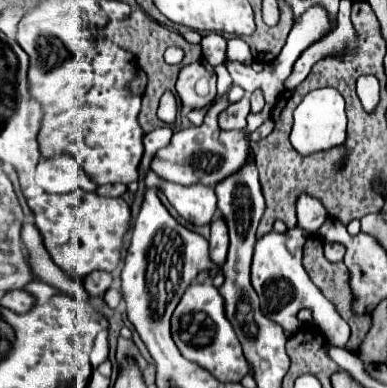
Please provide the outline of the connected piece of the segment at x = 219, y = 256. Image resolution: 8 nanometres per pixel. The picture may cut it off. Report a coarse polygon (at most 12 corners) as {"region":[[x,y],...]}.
{"region":[[221,212],[211,222],[211,260],[223,264],[229,248]]}

